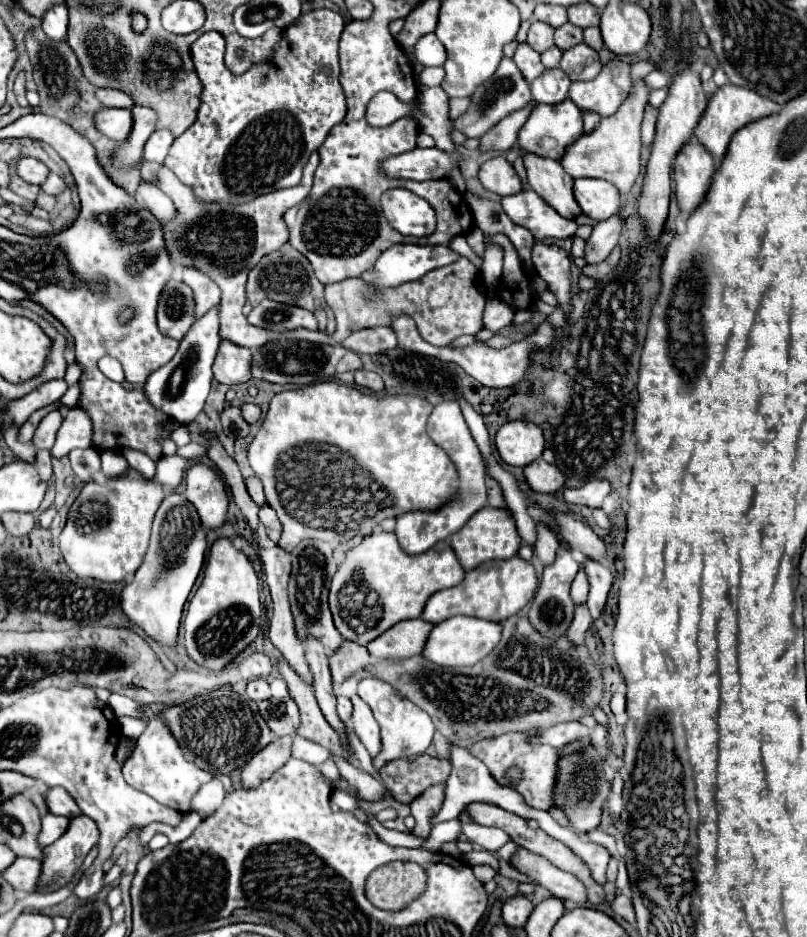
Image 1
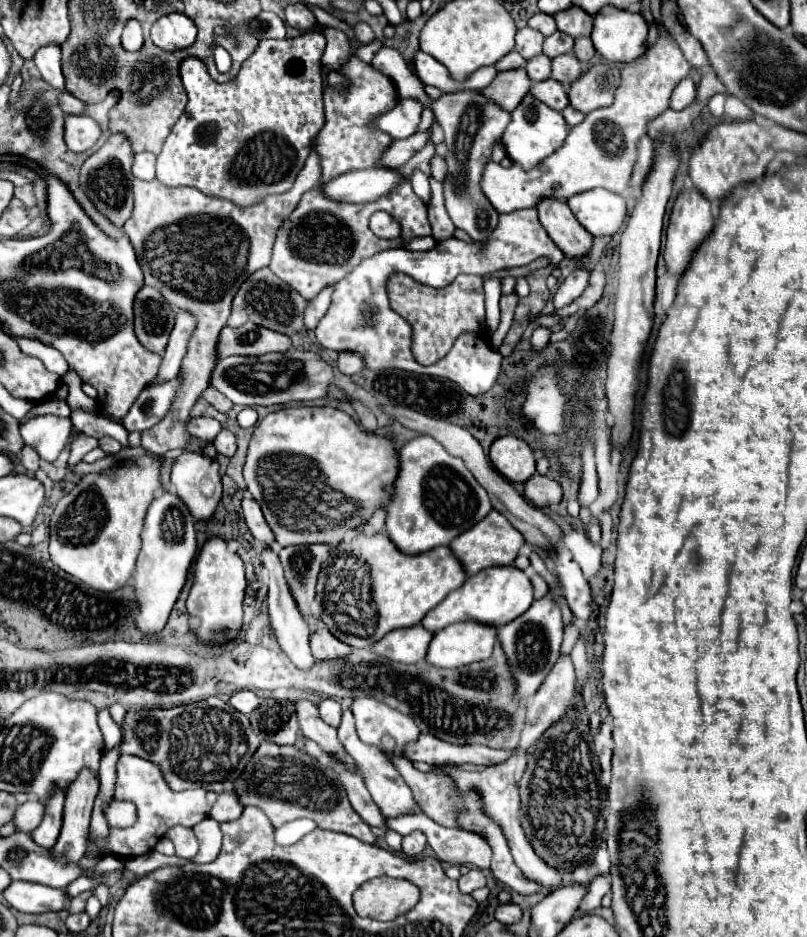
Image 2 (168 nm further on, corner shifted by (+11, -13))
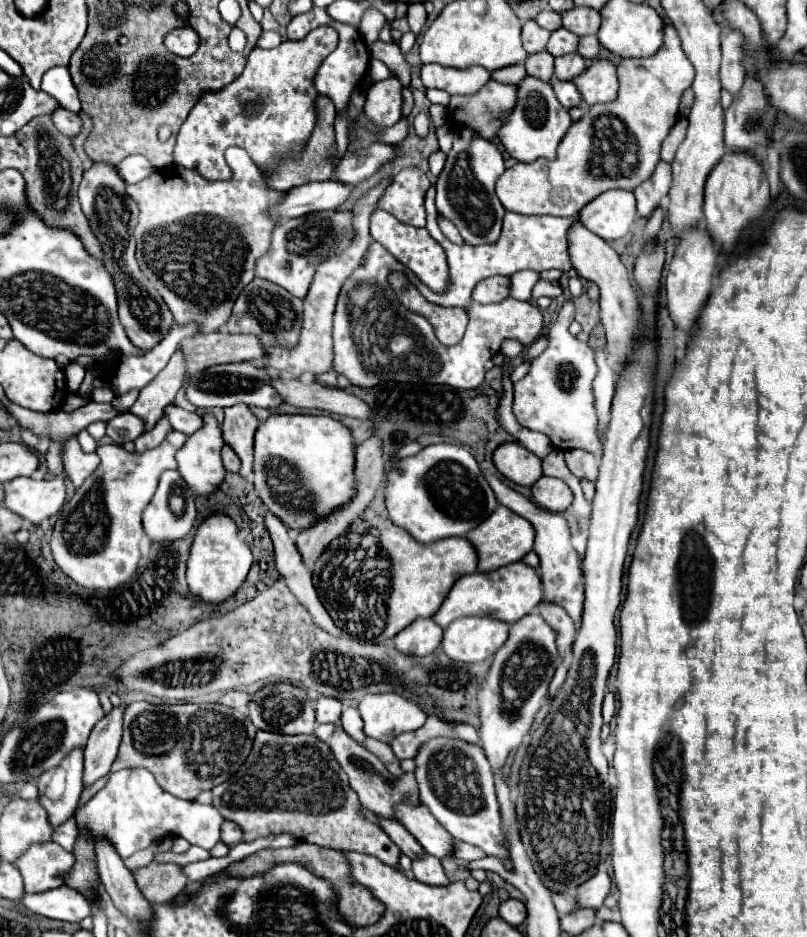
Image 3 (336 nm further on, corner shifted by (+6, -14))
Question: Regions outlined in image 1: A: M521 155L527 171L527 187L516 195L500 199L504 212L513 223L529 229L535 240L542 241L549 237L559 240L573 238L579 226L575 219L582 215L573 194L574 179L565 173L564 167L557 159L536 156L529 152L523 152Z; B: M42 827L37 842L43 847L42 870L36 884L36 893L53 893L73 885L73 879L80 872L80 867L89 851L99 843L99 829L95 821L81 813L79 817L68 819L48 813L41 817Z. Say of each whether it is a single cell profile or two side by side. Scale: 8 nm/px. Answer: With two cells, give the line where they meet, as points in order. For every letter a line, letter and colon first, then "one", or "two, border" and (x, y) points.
A: two, border (527, 187), (535, 190), (562, 216), (574, 219)
B: two, border (71, 819), (64, 832), (43, 848)

